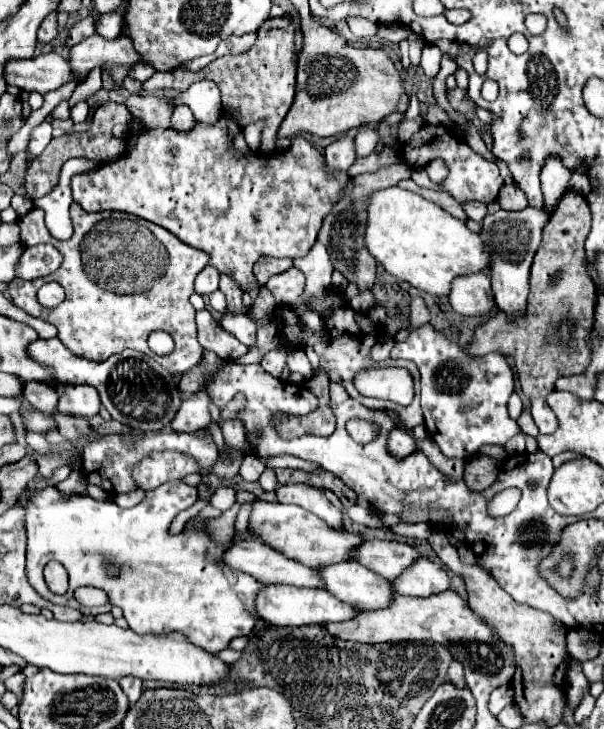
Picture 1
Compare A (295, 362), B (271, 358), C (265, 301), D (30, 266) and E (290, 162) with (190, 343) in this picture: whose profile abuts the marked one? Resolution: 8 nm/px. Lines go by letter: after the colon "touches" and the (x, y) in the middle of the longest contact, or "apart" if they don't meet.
A: apart
B: apart
C: apart
D: touches (51, 272)
E: touches (147, 220)

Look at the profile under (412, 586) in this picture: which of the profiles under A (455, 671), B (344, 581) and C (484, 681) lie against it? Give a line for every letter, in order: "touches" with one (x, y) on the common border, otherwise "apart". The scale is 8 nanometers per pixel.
A: apart
B: touches (391, 588)
C: touches (421, 596)

